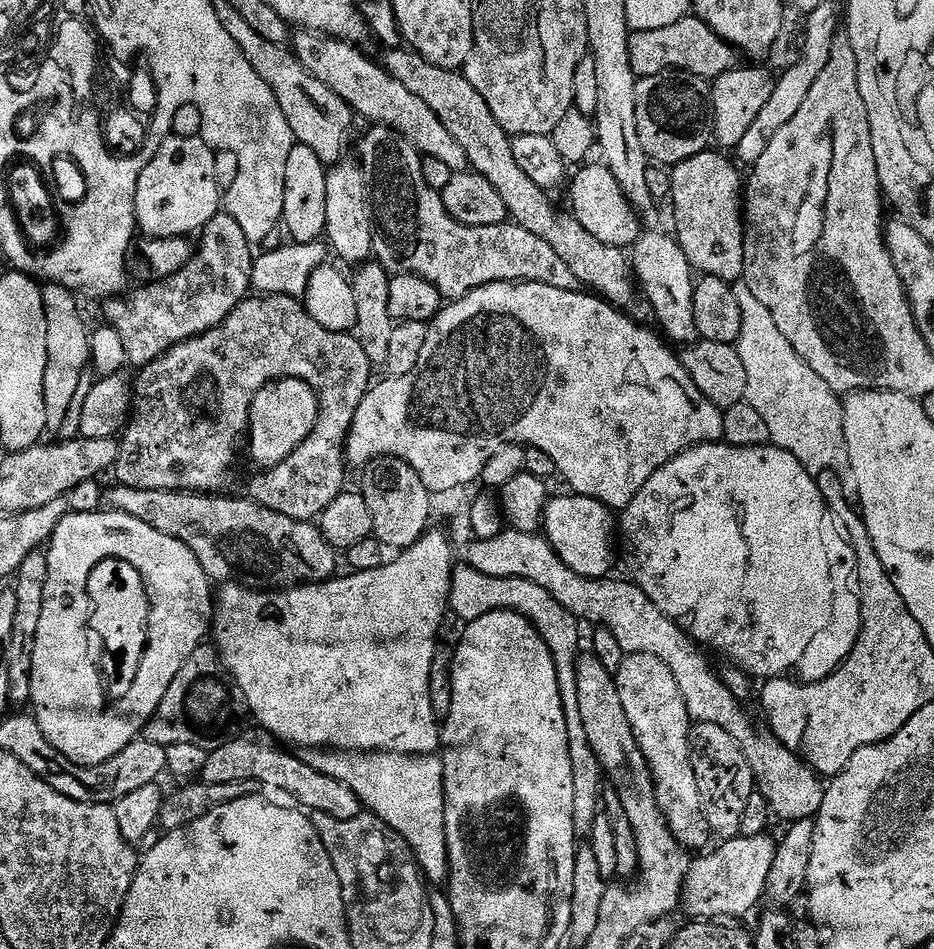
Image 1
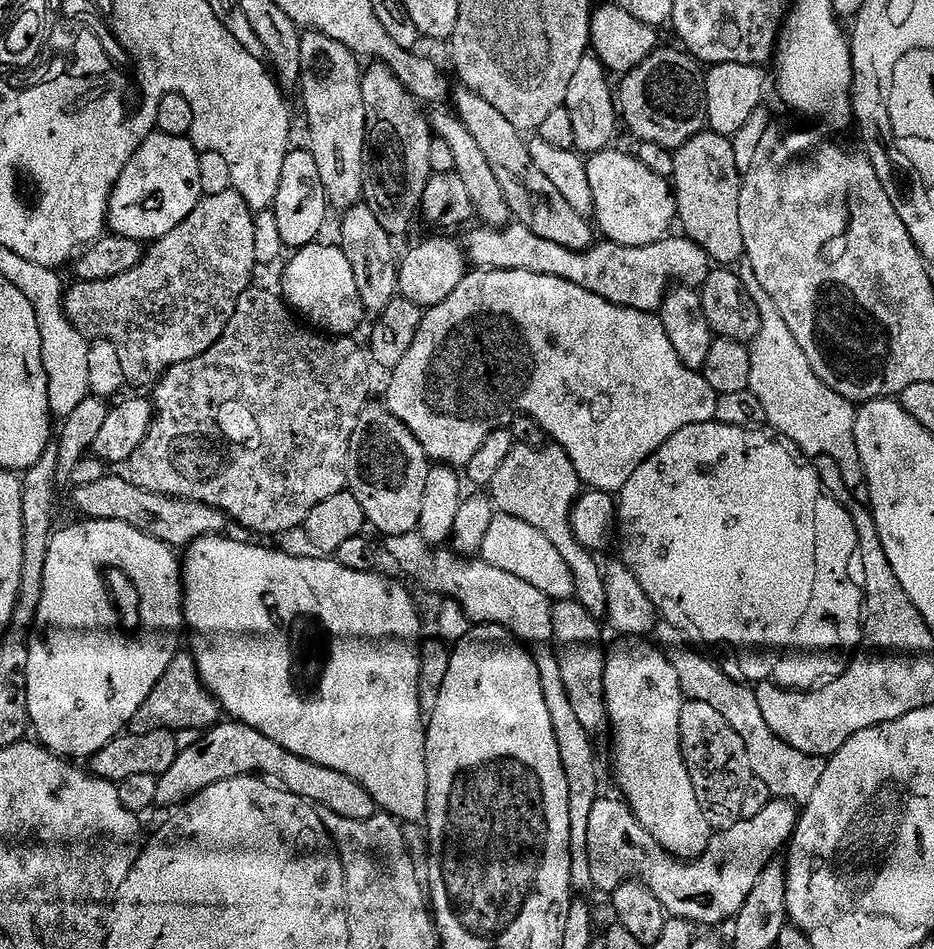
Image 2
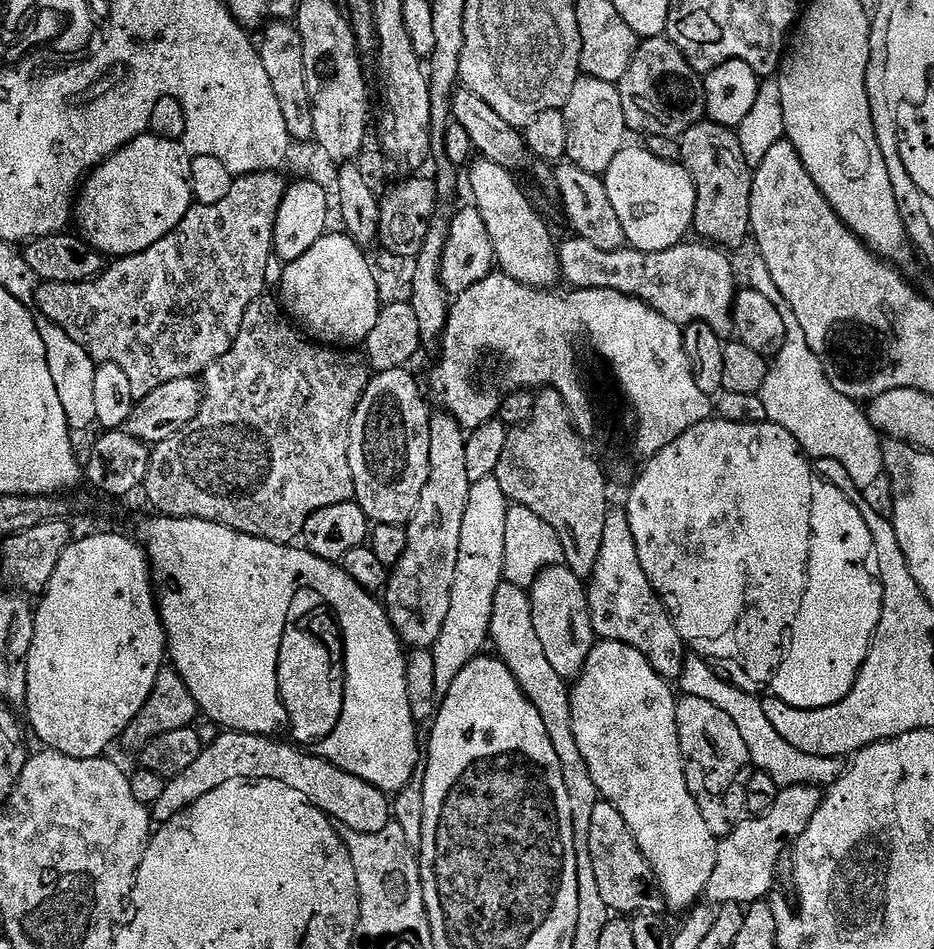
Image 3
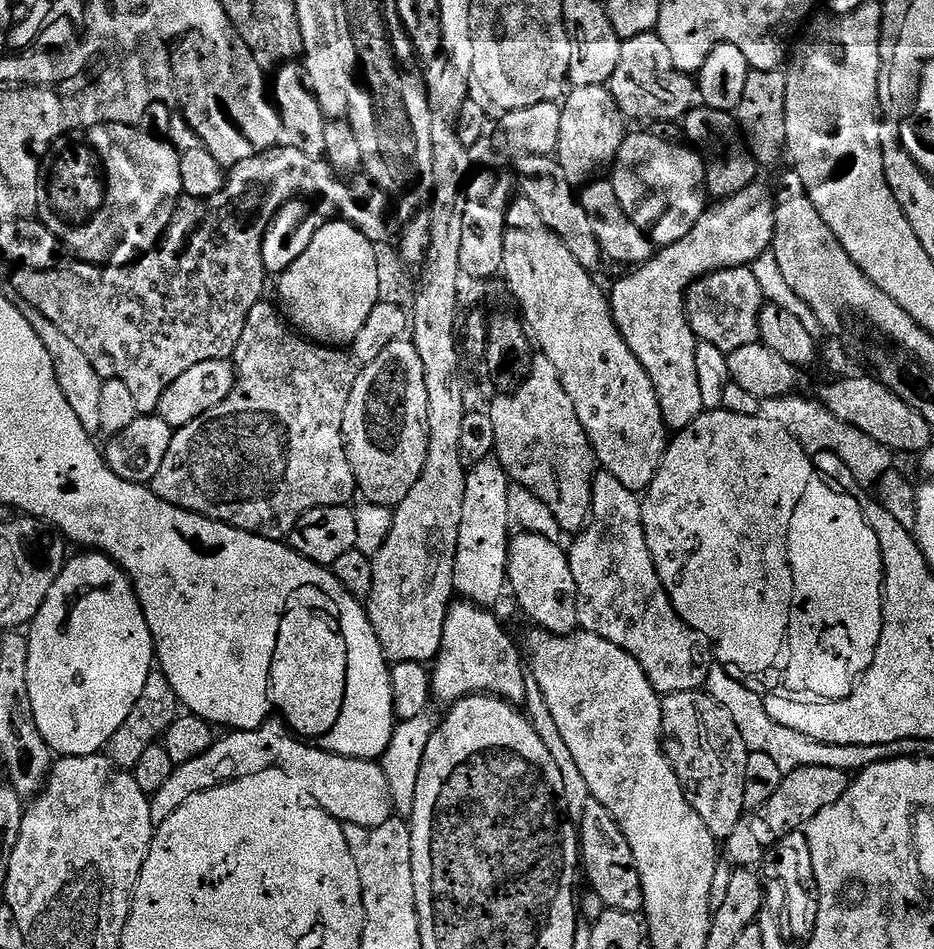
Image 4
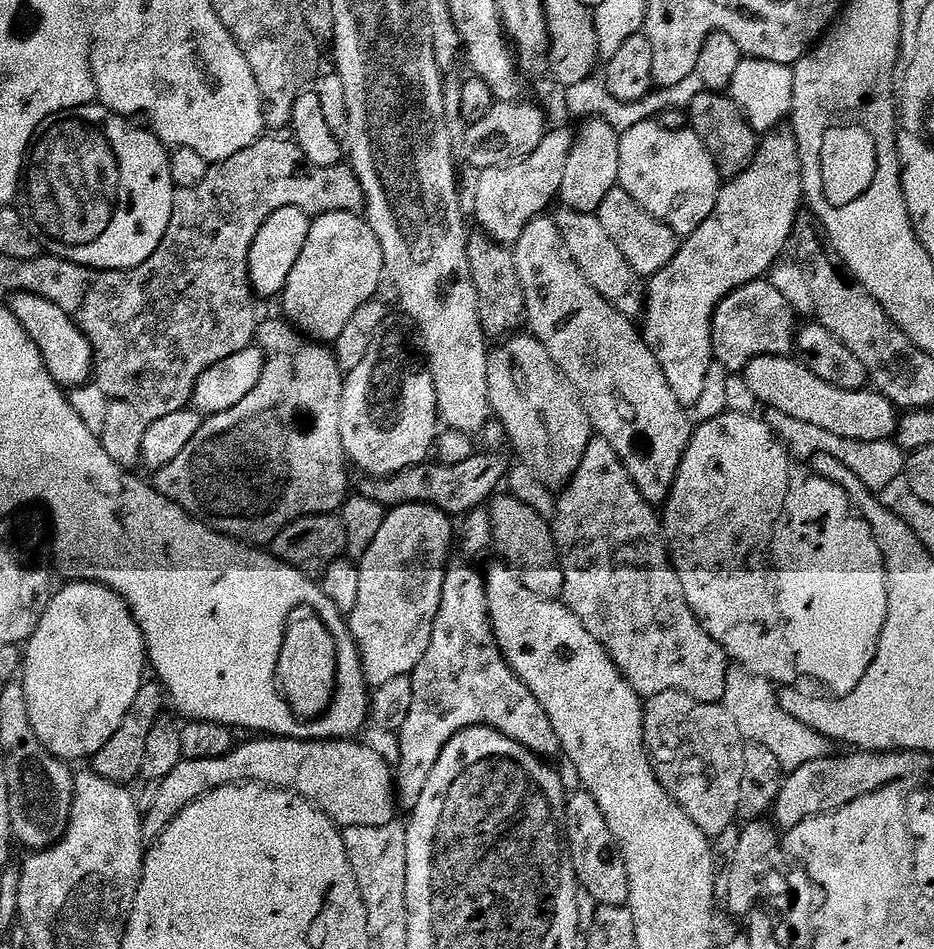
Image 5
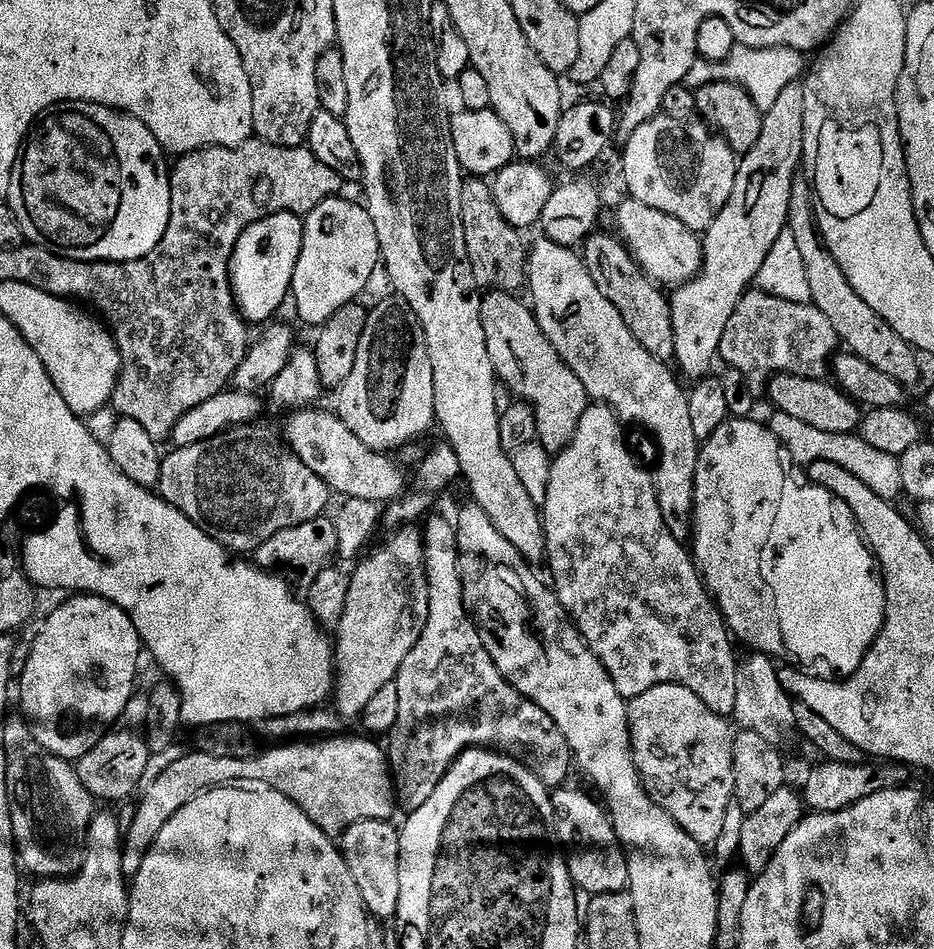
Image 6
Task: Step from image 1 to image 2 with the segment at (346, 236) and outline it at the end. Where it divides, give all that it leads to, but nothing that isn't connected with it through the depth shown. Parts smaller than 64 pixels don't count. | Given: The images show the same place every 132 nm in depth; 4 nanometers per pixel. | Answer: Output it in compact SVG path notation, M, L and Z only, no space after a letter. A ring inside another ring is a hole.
M305 31L300 37L302 42L302 74L300 75L299 95L304 95L304 112L308 115L308 136L312 139L310 151L314 162L318 162L318 175L322 178L322 186L326 186L326 194L328 195L328 203L333 209L338 210L337 213L343 214L349 208L355 207L356 204L364 200L364 178L366 175L366 149L368 146L368 123L366 122L366 102L362 102L362 64L361 61L350 50L346 50L346 46L342 46L340 42L334 42L330 38L326 38L326 34L318 34L317 32Z

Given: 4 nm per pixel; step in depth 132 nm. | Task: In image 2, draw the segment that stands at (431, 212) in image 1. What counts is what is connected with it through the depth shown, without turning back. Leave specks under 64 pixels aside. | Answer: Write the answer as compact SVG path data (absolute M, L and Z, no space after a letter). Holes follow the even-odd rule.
M372 62L363 69L362 102L366 102L368 123L364 200L374 210L374 218L382 222L382 230L400 238L411 230L424 207L428 181L434 175L430 166L434 133L429 117L420 113L420 101L409 94L384 64ZM513 222L506 228L480 226L477 229L466 247L467 259L471 263L473 260L477 269L498 272L526 270L562 278L574 286L582 286L582 290L598 294L598 298L606 298L606 302L639 312L659 313L673 285L693 290L703 289L708 275L714 270L713 261L709 260L706 252L687 238L665 238L657 244L641 248L600 242L587 252L574 252L554 246L554 242L546 242L546 238L538 238L538 234L519 222Z

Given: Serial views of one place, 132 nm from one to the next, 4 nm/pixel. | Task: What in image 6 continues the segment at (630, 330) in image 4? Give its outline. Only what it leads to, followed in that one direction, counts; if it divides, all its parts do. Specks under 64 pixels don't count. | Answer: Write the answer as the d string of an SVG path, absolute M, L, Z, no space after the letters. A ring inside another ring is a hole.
M797 82L779 89L775 93L772 105L764 112L762 134L754 142L754 150L743 153L736 166L734 190L730 190L730 202L722 206L718 218L703 233L704 267L693 280L679 285L676 293L671 293L672 321L674 322L674 350L676 351L675 367L689 376L689 381L704 379L713 371L712 363L717 363L720 354L722 333L726 330L738 302L742 302L744 293L757 283L757 276L767 255L778 241L778 236L788 227L790 210L790 190L794 178L801 171L804 159L804 135L806 134L806 94L803 83Z

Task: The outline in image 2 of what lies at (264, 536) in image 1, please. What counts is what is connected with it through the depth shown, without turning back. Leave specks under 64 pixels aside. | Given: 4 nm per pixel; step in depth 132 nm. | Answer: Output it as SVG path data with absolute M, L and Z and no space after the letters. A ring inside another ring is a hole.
M108 476L94 484L84 484L72 500L81 513L81 517L90 520L109 520L126 522L142 530L150 538L161 540L176 550L184 550L203 536L219 537L224 531L226 517L224 513L205 504L195 504L193 500L175 500L172 496L159 496L156 492L147 492L132 483L131 479L120 476Z

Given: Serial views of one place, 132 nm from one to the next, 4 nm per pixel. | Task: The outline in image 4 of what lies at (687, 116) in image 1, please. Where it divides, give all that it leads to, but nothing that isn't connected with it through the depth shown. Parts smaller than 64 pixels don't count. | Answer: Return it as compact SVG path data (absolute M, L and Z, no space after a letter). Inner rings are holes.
M655 31L623 41L622 55L618 57L618 67L612 75L610 91L614 102L618 102L621 114L629 121L683 121L684 115L698 104L697 81L689 73L674 66L670 49Z

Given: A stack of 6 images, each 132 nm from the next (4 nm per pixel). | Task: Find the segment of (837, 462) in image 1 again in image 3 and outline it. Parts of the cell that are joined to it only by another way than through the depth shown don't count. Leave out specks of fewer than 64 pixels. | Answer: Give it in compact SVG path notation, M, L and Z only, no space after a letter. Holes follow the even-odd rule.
M758 254L752 256L748 266L749 287L770 298L770 302L776 300L779 313L786 322L784 345L777 356L771 357L766 382L762 382L758 393L762 406L766 406L768 420L782 426L786 434L793 436L805 456L813 461L834 458L834 462L842 462L854 486L869 490L885 475L882 437L868 421L867 411L857 401L834 390L830 378L826 378L818 354L810 350L798 318L775 285L766 260Z

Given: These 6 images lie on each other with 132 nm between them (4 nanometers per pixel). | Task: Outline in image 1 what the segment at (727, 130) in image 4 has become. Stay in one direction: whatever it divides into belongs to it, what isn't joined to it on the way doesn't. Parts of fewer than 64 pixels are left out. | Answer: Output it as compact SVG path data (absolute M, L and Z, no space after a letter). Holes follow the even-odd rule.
M709 150L675 164L671 169L670 207L676 215L674 239L686 254L693 273L736 282L744 274L742 172L740 176L741 169L723 155L727 156L723 151Z

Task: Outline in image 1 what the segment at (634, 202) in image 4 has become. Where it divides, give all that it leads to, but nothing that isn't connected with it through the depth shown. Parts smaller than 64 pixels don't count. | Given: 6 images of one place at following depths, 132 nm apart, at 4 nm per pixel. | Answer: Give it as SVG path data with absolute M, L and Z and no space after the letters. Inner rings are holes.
M600 162L591 164L581 167L577 171L581 172L576 177L575 175L571 177L573 180L570 211L578 222L582 222L582 226L586 226L586 230L590 230L590 234L594 234L594 238L606 242L606 246L631 249L642 235L640 220L636 217L639 216L637 209L632 207L626 194L622 194L618 178L614 178L614 174L607 166Z

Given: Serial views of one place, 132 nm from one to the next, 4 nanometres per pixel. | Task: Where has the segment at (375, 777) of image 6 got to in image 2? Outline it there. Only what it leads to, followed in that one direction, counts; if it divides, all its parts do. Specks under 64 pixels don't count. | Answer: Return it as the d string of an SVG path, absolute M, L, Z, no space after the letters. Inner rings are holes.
M220 722L211 729L209 736L201 738L197 744L192 744L188 749L181 751L177 755L174 766L170 766L170 770L166 770L157 779L158 794L156 795L157 805L162 809L175 809L184 803L185 800L191 800L192 797L198 795L202 790L206 790L210 786L214 786L223 780L232 780L236 776L251 776L253 774L263 774L265 777L281 776L283 787L289 792L293 792L296 796L302 796L305 800L313 805L321 806L329 812L345 816L347 820L369 820L370 817L377 815L378 809L376 803L370 798L370 794L362 785L354 782L349 776L343 776L341 772L335 772L329 768L324 768L321 764L312 764L308 760L303 760L300 756L295 756L293 752L288 752L282 746L278 746L270 738L266 738L260 732L255 732L253 728L249 728L247 724L239 722Z

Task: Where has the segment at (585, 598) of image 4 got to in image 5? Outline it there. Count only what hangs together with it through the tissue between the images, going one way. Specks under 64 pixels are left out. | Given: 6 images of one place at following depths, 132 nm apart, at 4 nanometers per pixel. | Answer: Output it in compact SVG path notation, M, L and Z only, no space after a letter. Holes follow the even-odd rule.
M594 438L590 442L590 446L586 446L582 466L578 466L578 470L572 481L569 482L568 487L559 493L554 520L552 534L556 538L560 565L564 575L563 603L567 604L569 610L580 619L582 626L586 626L586 630L590 630L590 634L594 634L594 638L610 654L610 658L616 663L618 670L626 678L626 682L630 682L632 689L642 698L657 696L663 692L685 692L698 702L721 703L726 694L726 674L730 667L728 656L722 650L722 646L718 646L718 642L714 642L714 638L710 638L710 634L700 625L700 620L694 614L694 610L690 610L690 602L686 602L686 594L682 594L682 582L678 582L678 574L672 565L672 557L668 554L668 545L661 535L661 517L658 515L657 509L648 504L646 498L642 498L638 486L634 486L634 482L626 470L624 461L618 458L614 446L610 446L610 442Z

